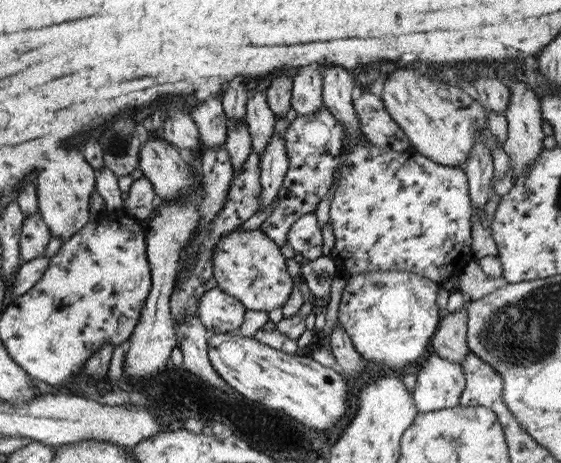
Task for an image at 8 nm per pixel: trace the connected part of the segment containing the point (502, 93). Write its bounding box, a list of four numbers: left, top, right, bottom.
[474,76,509,116]

